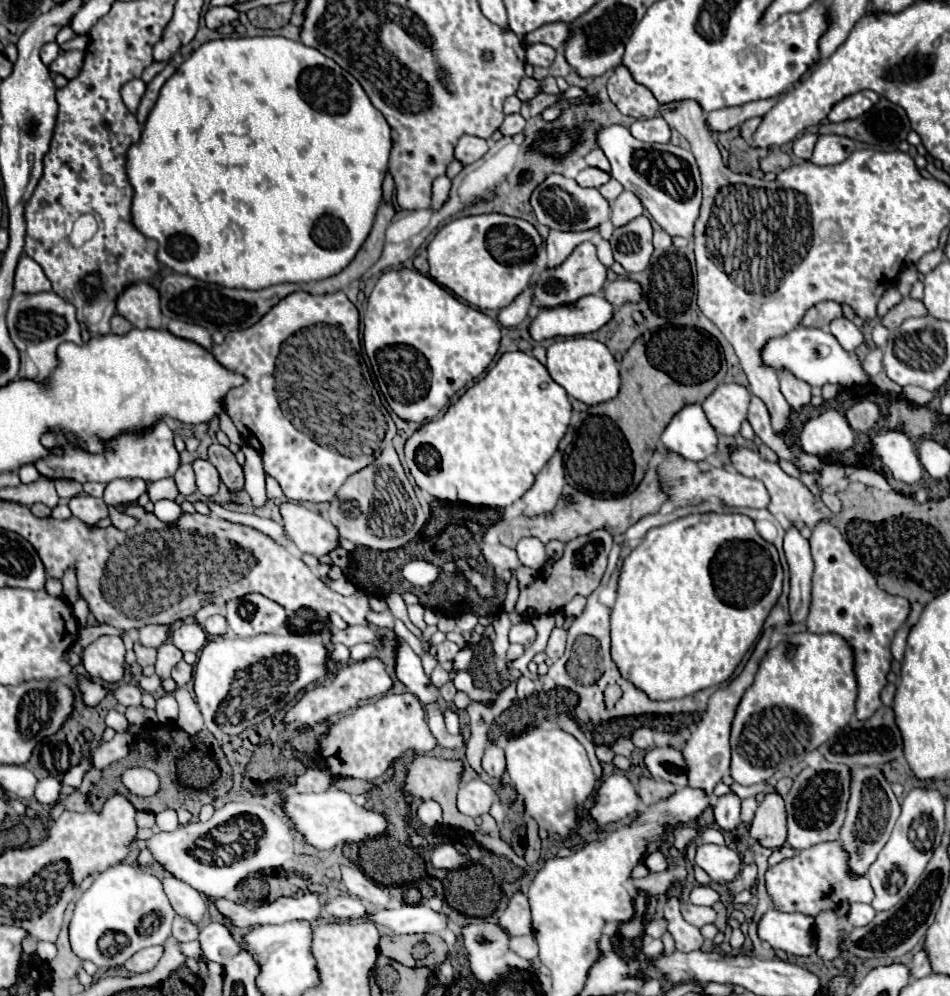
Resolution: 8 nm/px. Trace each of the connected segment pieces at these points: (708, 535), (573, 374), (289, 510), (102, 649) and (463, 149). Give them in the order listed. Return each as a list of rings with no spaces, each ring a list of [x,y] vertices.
[[[689,514],[685,518],[679,518],[675,522],[669,522],[665,526],[653,528],[645,534],[643,542],[631,550],[631,554],[623,560],[621,574],[619,574],[619,588],[617,588],[617,600],[611,610],[611,660],[615,662],[619,674],[629,680],[633,686],[637,686],[641,692],[645,692],[651,700],[675,700],[689,694],[695,694],[699,690],[705,690],[709,686],[717,686],[731,678],[739,662],[743,660],[745,652],[753,646],[753,642],[761,634],[761,626],[765,618],[769,616],[769,610],[777,602],[781,594],[781,582],[783,582],[783,568],[779,564],[779,556],[773,544],[765,542],[749,516],[743,514]]]
[[[565,338],[565,340],[555,340],[547,348],[547,370],[551,378],[565,388],[565,392],[587,406],[595,406],[601,402],[607,402],[617,396],[619,392],[619,368],[609,352],[609,348],[593,338]]]
[[[283,502],[279,506],[279,512],[285,522],[283,528],[287,538],[301,552],[321,556],[333,552],[339,546],[339,534],[335,532],[335,528],[331,528],[331,522],[323,518],[319,512],[307,510],[303,504],[295,502]]]
[[[99,636],[83,652],[83,664],[87,674],[105,684],[115,684],[123,678],[125,670],[125,646],[117,636]]]
[[[461,136],[455,146],[455,158],[461,164],[471,164],[471,162],[477,162],[479,158],[483,158],[487,150],[489,150],[489,146],[485,140],[481,140],[477,136]]]

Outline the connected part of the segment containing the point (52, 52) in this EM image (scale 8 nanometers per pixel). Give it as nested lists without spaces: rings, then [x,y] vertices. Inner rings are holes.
[[[49,42],[49,44],[45,44],[45,46],[41,48],[41,60],[43,60],[43,64],[49,66],[49,64],[57,58],[57,54],[59,54],[59,46],[57,46],[57,42]]]

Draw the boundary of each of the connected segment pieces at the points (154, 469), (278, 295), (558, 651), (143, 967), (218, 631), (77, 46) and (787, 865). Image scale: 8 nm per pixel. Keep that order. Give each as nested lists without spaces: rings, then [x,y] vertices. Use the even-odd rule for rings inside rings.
[[[161,420],[151,430],[147,430],[147,434],[141,434],[141,436],[125,434],[125,436],[119,436],[117,440],[113,440],[111,446],[115,448],[115,452],[89,454],[83,448],[67,446],[63,456],[49,456],[47,460],[39,460],[39,462],[35,462],[35,468],[51,480],[69,478],[69,480],[77,480],[83,484],[85,482],[111,482],[115,478],[143,478],[143,480],[155,482],[155,480],[173,476],[181,464],[173,438],[175,438],[173,430]]]
[[[169,274],[163,278],[159,286],[159,296],[161,296],[161,310],[163,316],[173,320],[183,320],[183,322],[193,322],[203,328],[207,328],[211,334],[213,332],[231,332],[231,330],[243,330],[249,328],[251,324],[259,322],[271,306],[275,306],[283,296],[299,290],[297,284],[277,284],[269,286],[263,290],[235,290],[235,288],[225,288],[219,284],[207,284],[191,276],[183,274]]]
[[[553,628],[551,636],[549,636],[549,642],[547,642],[547,648],[545,648],[545,654],[551,660],[557,660],[559,656],[563,656],[563,652],[565,652],[565,638],[567,638],[567,632],[563,628]]]
[[[151,946],[151,948],[143,948],[137,954],[133,954],[123,966],[133,972],[133,974],[143,974],[149,972],[157,966],[157,962],[163,956],[163,946]]]
[[[211,616],[203,622],[203,630],[211,636],[221,636],[227,632],[227,620],[223,616]]]
[[[88,34],[80,35],[80,36],[75,37],[72,40],[60,45],[60,49],[63,51],[69,51],[69,50],[85,51],[85,50],[87,50],[88,40],[89,40]]]
[[[839,840],[821,842],[805,850],[797,850],[793,858],[785,858],[775,866],[769,866],[765,874],[767,894],[773,900],[773,908],[781,912],[801,912],[817,916],[823,910],[835,910],[841,902],[865,902],[873,900],[873,888],[867,876],[855,874],[849,868],[849,854]]]

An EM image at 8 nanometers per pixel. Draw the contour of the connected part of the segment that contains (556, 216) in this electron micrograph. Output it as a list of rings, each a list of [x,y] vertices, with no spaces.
[[[551,174],[543,184],[539,184],[531,196],[531,206],[537,220],[551,230],[561,232],[583,232],[583,230],[599,230],[601,238],[609,240],[613,233],[611,224],[611,208],[609,202],[601,196],[597,188],[583,188],[575,180]]]

